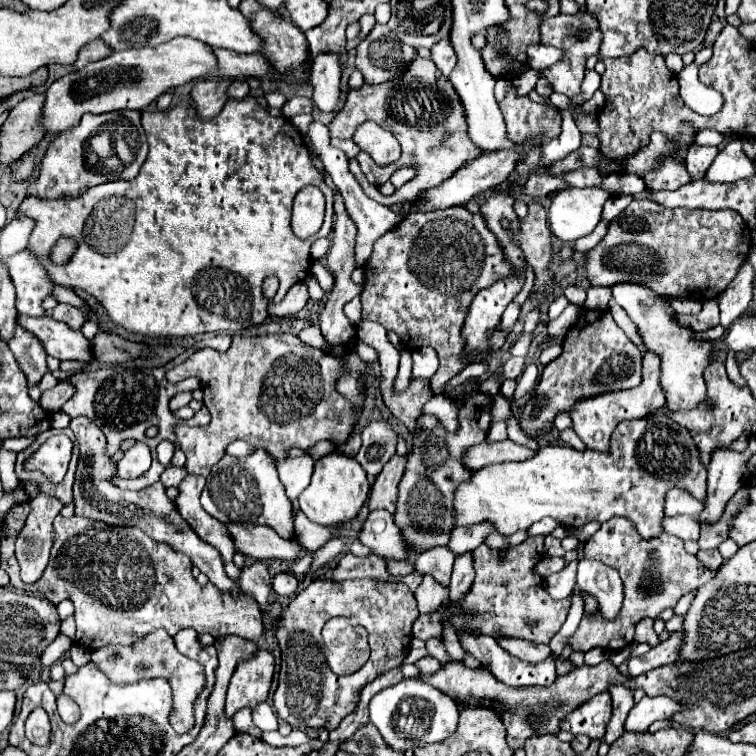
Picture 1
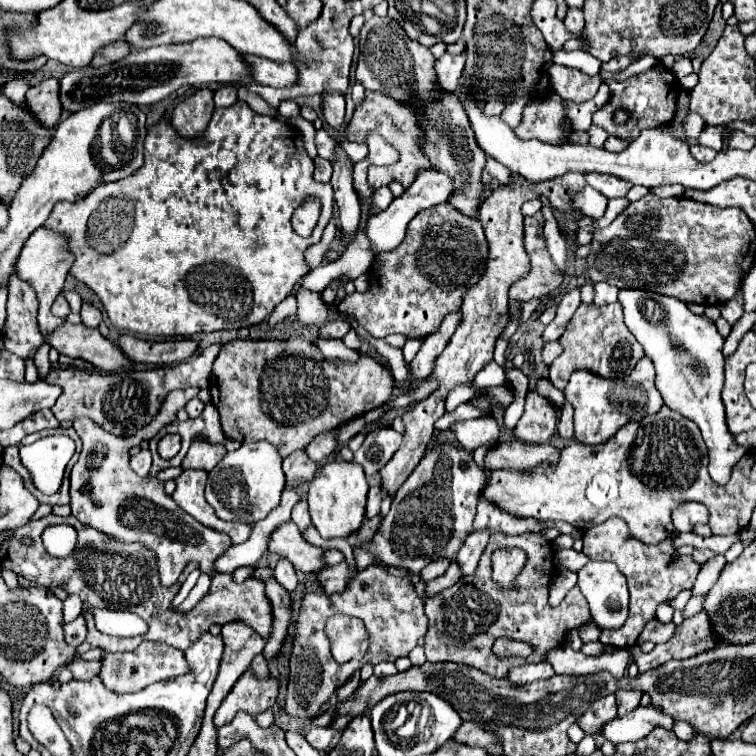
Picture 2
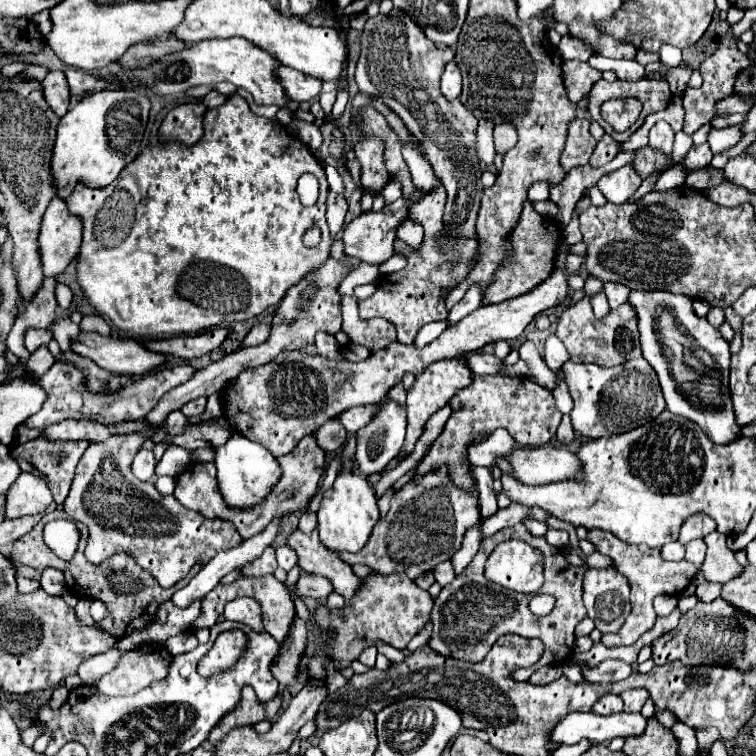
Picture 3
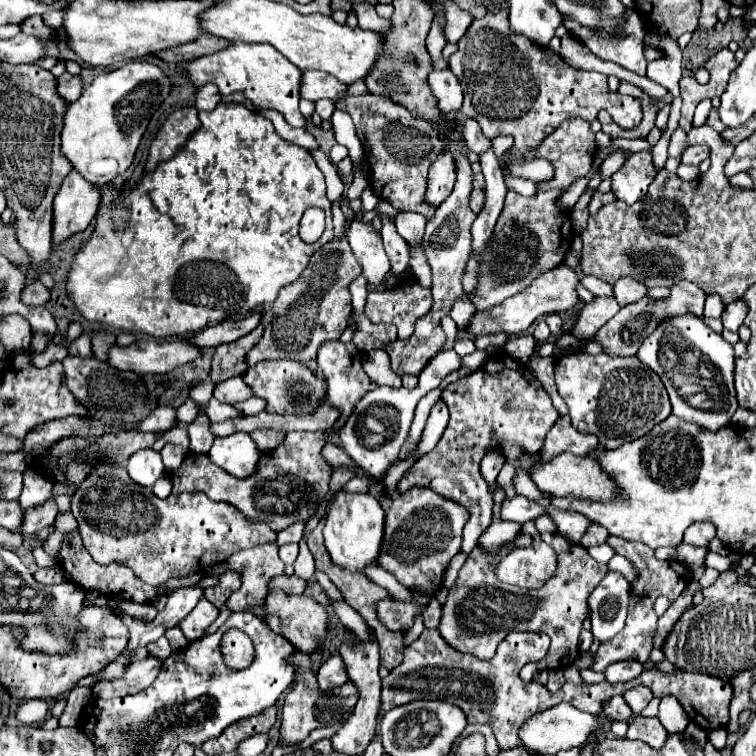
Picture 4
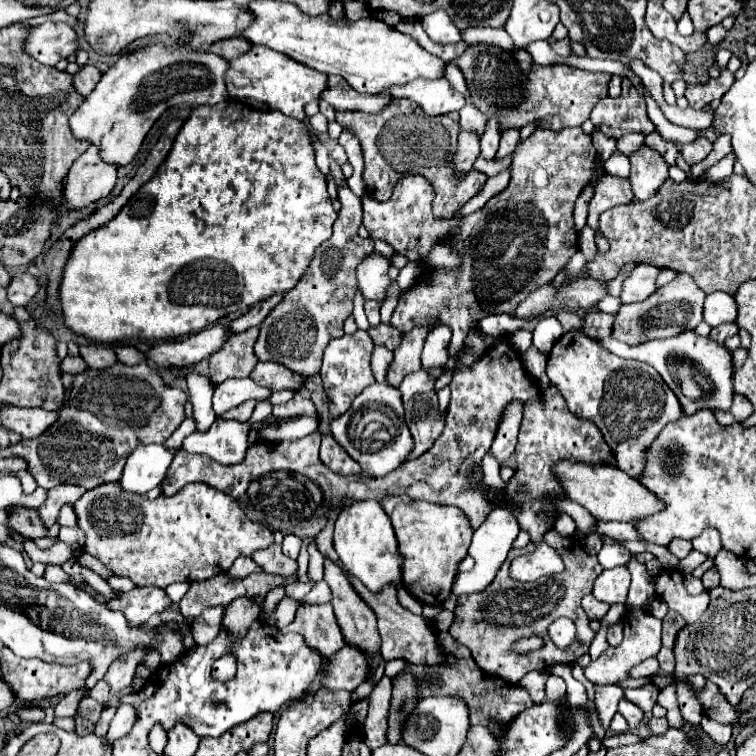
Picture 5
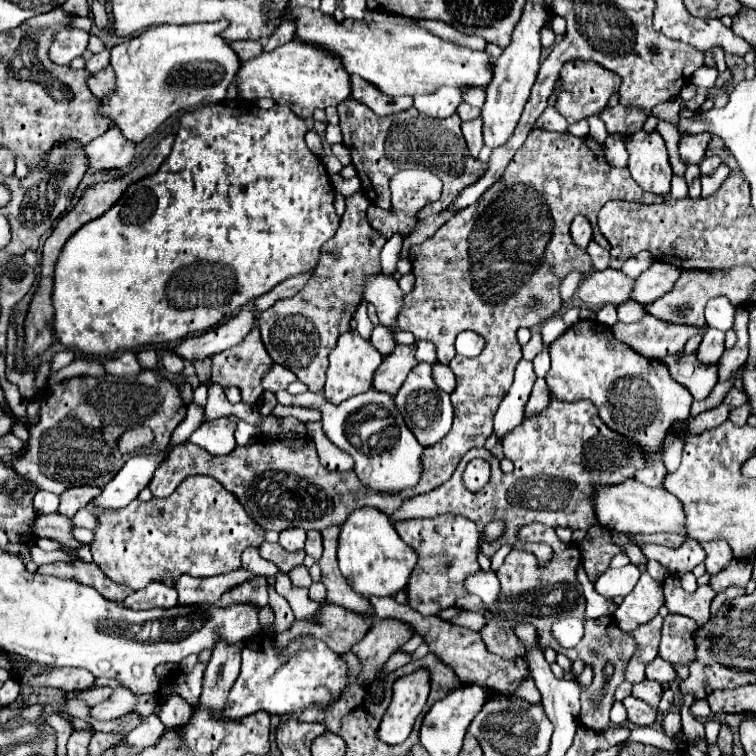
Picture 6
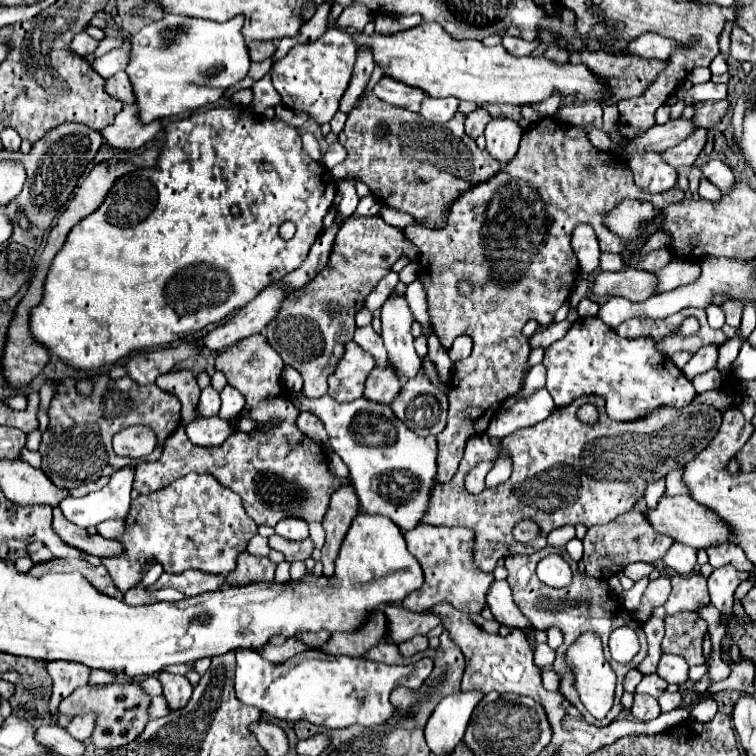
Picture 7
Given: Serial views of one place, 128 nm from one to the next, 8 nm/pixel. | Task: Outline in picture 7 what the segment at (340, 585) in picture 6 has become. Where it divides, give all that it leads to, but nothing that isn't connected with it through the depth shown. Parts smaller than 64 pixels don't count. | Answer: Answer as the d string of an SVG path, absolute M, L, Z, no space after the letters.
M348 484L346 488L338 488L332 498L330 506L326 510L326 516L322 520L322 526L326 530L326 544L322 548L322 564L324 564L324 574L332 576L330 572L334 570L334 560L338 556L340 544L352 524L352 520L358 516L358 496L354 492L354 486Z

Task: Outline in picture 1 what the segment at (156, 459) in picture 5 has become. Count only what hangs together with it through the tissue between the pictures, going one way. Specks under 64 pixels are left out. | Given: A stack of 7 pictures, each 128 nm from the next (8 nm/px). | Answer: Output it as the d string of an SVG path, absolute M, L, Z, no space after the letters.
M136 442L124 458L118 462L118 476L120 478L138 478L150 468L150 448L144 442Z

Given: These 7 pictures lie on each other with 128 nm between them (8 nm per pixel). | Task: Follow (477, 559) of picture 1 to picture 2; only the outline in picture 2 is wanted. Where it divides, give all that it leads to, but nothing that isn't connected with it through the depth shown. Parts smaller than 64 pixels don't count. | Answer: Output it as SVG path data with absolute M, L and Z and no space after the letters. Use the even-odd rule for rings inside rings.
M502 532L492 534L476 572L472 576L462 576L454 586L426 600L424 612L430 620L430 628L426 632L424 648L426 648L428 662L448 660L448 662L480 668L482 672L488 672L490 676L508 678L506 674L512 668L520 666L520 662L494 662L492 644L496 638L506 636L506 638L530 642L534 646L534 654L526 660L530 664L542 662L550 650L564 646L568 632L580 624L586 624L590 620L590 612L588 612L588 602L584 600L582 592L576 586L568 592L568 596L560 602L560 606L556 608L548 606L546 602L548 590L556 574L556 566L552 560L554 560L554 548L540 534L532 534L532 532L520 534L520 536L508 536ZM508 546L520 546L522 550L528 552L528 568L524 568L522 572L520 590L500 588L490 574L492 552L500 548L508 548Z

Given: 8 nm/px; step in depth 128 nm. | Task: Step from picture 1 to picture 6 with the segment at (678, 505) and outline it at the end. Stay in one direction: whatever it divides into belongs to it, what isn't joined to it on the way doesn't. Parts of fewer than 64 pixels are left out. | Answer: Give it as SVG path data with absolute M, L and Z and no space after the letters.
M714 540L714 542L704 542L700 544L706 552L706 570L708 574L717 574L734 560L732 548L724 540Z

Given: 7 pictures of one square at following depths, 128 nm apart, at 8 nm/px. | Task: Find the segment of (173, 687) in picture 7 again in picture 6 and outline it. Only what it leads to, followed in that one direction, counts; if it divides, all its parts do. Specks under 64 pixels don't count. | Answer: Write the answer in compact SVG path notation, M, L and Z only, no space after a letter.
M172 690L172 692L166 696L164 704L160 706L158 718L160 718L162 724L166 724L168 728L180 728L180 726L184 726L184 724L190 720L190 714L192 714L192 706Z

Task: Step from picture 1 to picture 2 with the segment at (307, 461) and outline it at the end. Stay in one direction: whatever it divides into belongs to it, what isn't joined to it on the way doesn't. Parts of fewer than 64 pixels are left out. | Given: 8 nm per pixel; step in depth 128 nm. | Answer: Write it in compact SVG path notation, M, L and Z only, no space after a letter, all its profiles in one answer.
M286 488L282 494L280 504L260 522L256 522L250 538L242 544L230 546L224 554L220 554L214 562L212 574L232 574L240 566L256 566L256 562L268 552L268 542L272 532L280 526L290 522L292 506L298 502L296 488Z

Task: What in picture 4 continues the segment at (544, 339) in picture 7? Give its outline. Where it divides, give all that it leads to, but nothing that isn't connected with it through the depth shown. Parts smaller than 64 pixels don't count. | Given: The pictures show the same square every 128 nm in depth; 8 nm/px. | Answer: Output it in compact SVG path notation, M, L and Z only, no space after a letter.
M534 352L534 354L528 358L526 366L532 370L532 374L540 380L540 384L544 386L544 390L550 394L550 398L552 398L556 410L558 410L560 414L566 414L568 408L566 408L564 400L560 398L560 394L558 394L558 390L556 390L556 384L554 384L554 360L552 360L552 356L544 358L544 356L540 356L538 352Z

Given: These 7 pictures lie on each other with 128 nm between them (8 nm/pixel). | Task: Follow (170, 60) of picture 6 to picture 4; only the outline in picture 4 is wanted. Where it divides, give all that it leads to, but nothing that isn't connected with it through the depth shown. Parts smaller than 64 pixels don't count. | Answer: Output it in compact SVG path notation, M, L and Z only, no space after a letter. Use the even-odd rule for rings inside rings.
M138 62L124 64L112 72L100 74L80 96L72 102L62 128L62 152L80 174L92 184L106 184L122 174L134 160L140 138L152 114L172 90L172 76L166 68ZM204 84L196 88L196 108L198 110L214 110L220 102L220 92L216 84Z

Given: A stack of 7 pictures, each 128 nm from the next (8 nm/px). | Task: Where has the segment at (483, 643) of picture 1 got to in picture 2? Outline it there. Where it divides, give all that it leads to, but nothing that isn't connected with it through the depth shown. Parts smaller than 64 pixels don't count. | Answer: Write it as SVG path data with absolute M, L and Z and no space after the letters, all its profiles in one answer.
M540 662L540 664L526 664L526 666L520 666L520 668L512 668L508 680L514 682L514 684L530 684L534 680L544 680L544 678L550 678L550 676L554 676L552 664Z

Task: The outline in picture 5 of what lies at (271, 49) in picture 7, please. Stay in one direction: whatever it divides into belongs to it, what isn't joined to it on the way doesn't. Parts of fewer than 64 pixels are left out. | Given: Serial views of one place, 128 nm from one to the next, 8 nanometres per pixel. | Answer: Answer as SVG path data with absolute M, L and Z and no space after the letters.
M234 36L234 38L228 38L228 40L220 40L220 42L210 46L212 52L216 52L218 56L224 56L226 60L234 60L234 58L246 54L250 48L252 48L252 44L246 38L240 38L240 36Z

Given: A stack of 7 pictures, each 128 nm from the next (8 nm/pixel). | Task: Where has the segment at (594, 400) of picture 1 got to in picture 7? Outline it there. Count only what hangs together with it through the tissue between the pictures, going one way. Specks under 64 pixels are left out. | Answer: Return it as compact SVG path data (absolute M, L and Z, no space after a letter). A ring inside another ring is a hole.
M596 316L592 320L578 318L562 340L546 348L542 364L548 372L546 388L556 406L570 404L582 394L600 394L608 398L608 416L614 420L634 420L662 404L674 408L688 406L696 394L692 382L680 368L658 350L656 340L648 336L622 338ZM658 480L658 482L648 484L648 488L646 488L646 498L644 498L646 508L648 508L648 510L656 508L656 506L658 506L658 500L660 500L662 494L664 494L664 480Z

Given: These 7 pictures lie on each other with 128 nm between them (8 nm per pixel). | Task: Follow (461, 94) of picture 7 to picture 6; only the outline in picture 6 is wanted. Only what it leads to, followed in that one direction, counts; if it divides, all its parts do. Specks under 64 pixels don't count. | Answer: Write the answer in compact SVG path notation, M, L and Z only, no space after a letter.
M288 8L284 14L298 20L296 40L320 44L322 48L336 52L346 72L362 76L388 96L432 94L442 86L454 86L460 92L468 88L486 90L494 76L494 62L488 52L442 40L424 28L404 26L402 22L396 22L392 14L382 14L380 20L344 18L342 22L312 8Z

